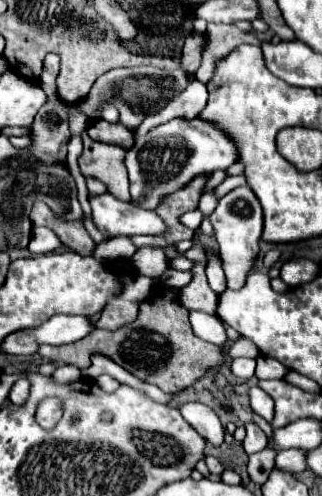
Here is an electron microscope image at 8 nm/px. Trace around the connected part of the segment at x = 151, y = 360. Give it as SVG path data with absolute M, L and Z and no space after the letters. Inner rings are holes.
M159 289L153 303L143 303L139 309L139 315L135 321L115 329L95 329L91 335L83 337L81 341L75 341L71 345L39 345L39 355L43 359L49 359L53 363L63 365L75 365L79 369L87 369L91 365L91 357L95 353L101 353L133 373L137 379L147 381L151 385L157 385L163 393L177 393L189 385L193 385L197 379L205 375L207 369L215 369L221 365L223 357L219 353L219 347L213 343L207 343L199 339L189 325L189 311L179 303L177 289Z

